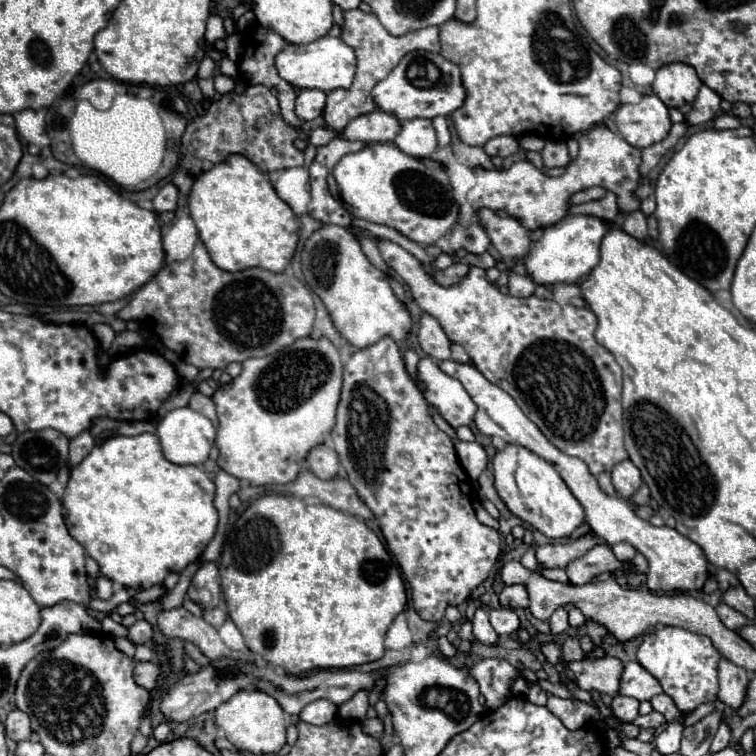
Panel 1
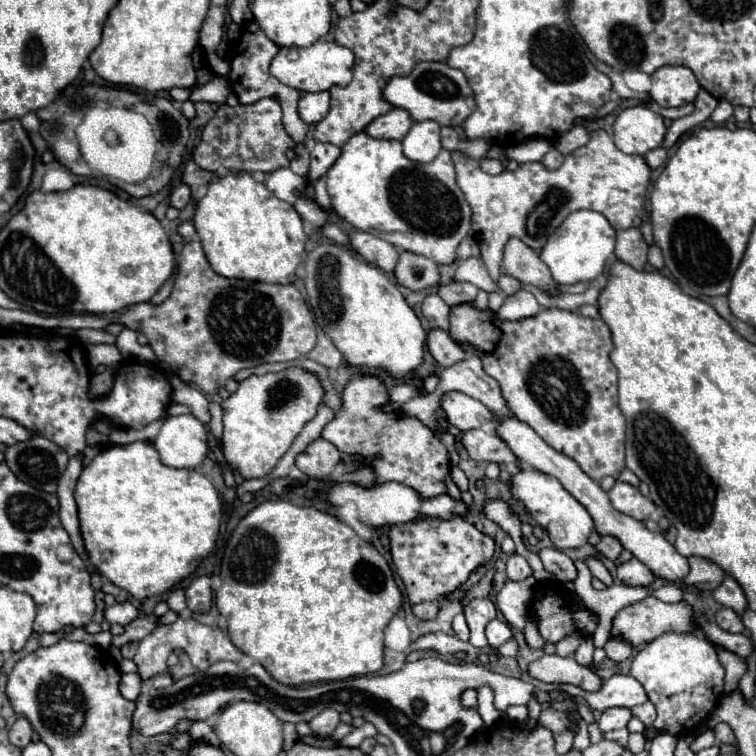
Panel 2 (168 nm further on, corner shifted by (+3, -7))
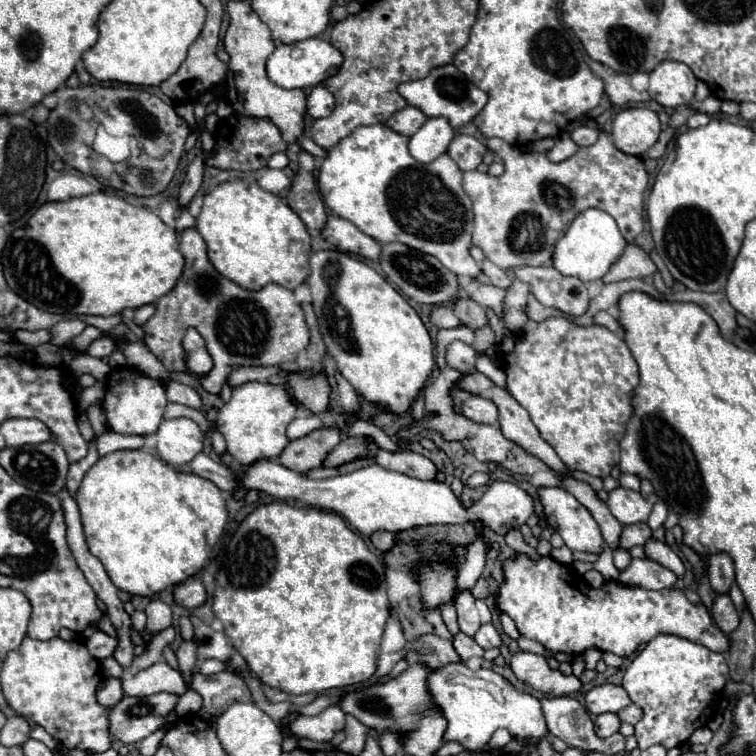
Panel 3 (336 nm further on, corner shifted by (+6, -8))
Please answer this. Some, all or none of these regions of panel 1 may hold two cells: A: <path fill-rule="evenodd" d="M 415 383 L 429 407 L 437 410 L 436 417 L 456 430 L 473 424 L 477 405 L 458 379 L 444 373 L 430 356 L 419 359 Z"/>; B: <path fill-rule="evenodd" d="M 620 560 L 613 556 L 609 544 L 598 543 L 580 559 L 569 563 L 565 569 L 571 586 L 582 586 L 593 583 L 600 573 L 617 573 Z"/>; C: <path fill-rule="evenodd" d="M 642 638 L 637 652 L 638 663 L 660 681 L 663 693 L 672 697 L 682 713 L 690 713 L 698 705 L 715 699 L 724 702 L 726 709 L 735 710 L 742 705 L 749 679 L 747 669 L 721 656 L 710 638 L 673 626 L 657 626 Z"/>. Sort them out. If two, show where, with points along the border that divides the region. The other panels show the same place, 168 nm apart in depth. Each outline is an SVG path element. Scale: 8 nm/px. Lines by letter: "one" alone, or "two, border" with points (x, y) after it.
A: one
B: one
C: two, border (721, 656), (716, 665), (717, 698)

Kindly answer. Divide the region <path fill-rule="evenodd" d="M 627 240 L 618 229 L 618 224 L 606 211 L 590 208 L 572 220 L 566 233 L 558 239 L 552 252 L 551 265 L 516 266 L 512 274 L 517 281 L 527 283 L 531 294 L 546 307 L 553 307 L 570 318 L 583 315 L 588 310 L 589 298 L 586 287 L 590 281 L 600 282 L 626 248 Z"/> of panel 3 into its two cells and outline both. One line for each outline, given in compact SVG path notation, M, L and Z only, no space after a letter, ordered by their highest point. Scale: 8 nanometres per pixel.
M590 208L572 220L566 233L558 239L552 252L551 264L560 274L576 277L585 283L600 282L601 277L610 269L626 248L627 240L618 229L618 224L606 211Z
M551 265L516 266L512 274L517 281L527 283L531 294L546 307L553 307L570 318L588 310L588 283L576 277L567 277Z

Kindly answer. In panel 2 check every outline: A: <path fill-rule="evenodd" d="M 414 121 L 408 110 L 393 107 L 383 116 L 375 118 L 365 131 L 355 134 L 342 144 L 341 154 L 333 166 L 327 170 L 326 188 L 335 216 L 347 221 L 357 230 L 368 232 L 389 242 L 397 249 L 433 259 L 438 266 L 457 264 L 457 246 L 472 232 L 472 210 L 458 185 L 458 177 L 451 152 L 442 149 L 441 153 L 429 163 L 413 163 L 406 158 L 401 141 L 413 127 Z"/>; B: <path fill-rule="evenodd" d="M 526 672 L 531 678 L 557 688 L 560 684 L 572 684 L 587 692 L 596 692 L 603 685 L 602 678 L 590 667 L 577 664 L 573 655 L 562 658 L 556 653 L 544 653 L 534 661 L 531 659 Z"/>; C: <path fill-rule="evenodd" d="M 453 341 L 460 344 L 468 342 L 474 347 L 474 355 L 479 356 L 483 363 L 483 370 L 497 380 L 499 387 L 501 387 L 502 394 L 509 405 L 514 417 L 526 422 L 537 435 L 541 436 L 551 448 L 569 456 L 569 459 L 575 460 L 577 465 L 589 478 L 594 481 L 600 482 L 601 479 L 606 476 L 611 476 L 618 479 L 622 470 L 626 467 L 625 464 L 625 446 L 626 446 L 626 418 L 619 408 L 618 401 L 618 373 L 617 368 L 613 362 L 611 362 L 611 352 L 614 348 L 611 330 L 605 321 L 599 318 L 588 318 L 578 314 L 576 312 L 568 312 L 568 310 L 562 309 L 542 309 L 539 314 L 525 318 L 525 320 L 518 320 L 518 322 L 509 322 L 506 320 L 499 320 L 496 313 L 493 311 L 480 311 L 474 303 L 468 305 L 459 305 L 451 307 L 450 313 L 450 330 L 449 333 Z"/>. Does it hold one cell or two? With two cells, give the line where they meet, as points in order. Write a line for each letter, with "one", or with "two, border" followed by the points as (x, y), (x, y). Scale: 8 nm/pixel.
A: two, border (363, 131), (366, 131), (372, 137), (398, 139), (400, 141)
B: one
C: one

